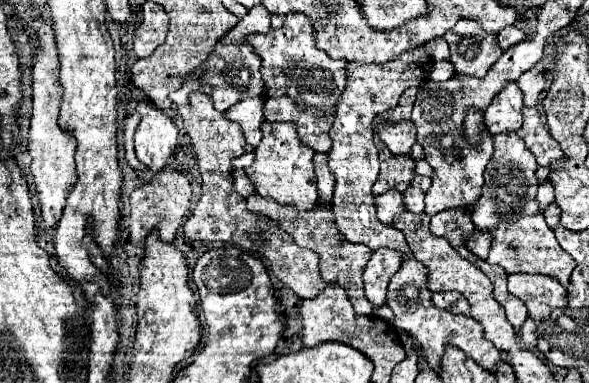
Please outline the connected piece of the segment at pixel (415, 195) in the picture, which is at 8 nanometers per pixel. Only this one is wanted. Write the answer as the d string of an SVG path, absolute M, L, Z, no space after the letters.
M407 187L407 191L403 193L403 199L405 199L407 211L411 211L411 213L415 213L415 215L421 215L421 213L425 213L423 197L425 197L425 193L423 193L421 189L415 189L415 187Z

